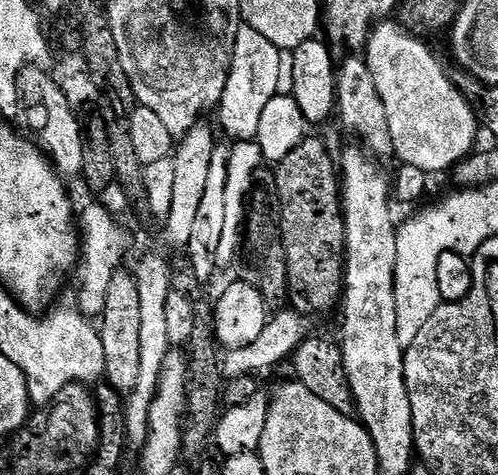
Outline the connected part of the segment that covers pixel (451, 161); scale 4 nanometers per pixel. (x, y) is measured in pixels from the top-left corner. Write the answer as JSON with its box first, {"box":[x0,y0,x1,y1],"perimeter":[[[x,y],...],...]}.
{"box":[365,19,481,175],"perimeter":[[[384,19],[375,28],[371,30],[371,37],[365,46],[365,60],[367,63],[367,70],[369,75],[373,75],[373,84],[377,87],[377,95],[381,97],[381,103],[385,105],[385,119],[387,120],[387,126],[389,127],[389,139],[391,140],[391,152],[402,164],[408,165],[409,167],[417,167],[421,172],[434,175],[434,173],[443,173],[448,169],[448,171],[454,170],[461,161],[464,160],[476,148],[475,136],[481,133],[480,124],[475,119],[474,111],[467,103],[466,99],[459,91],[458,87],[454,85],[452,78],[449,76],[448,70],[443,70],[443,65],[422,45],[420,38],[418,36],[412,35],[410,32],[405,31],[402,24],[396,23],[394,25],[394,20]]]}

